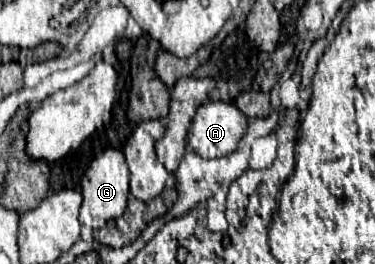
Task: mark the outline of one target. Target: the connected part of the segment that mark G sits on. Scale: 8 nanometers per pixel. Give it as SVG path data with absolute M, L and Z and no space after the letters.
M107 149L101 155L97 155L81 179L81 191L83 191L83 205L79 211L81 225L99 229L109 219L121 217L127 207L127 197L129 197L129 169L127 169L123 151Z

